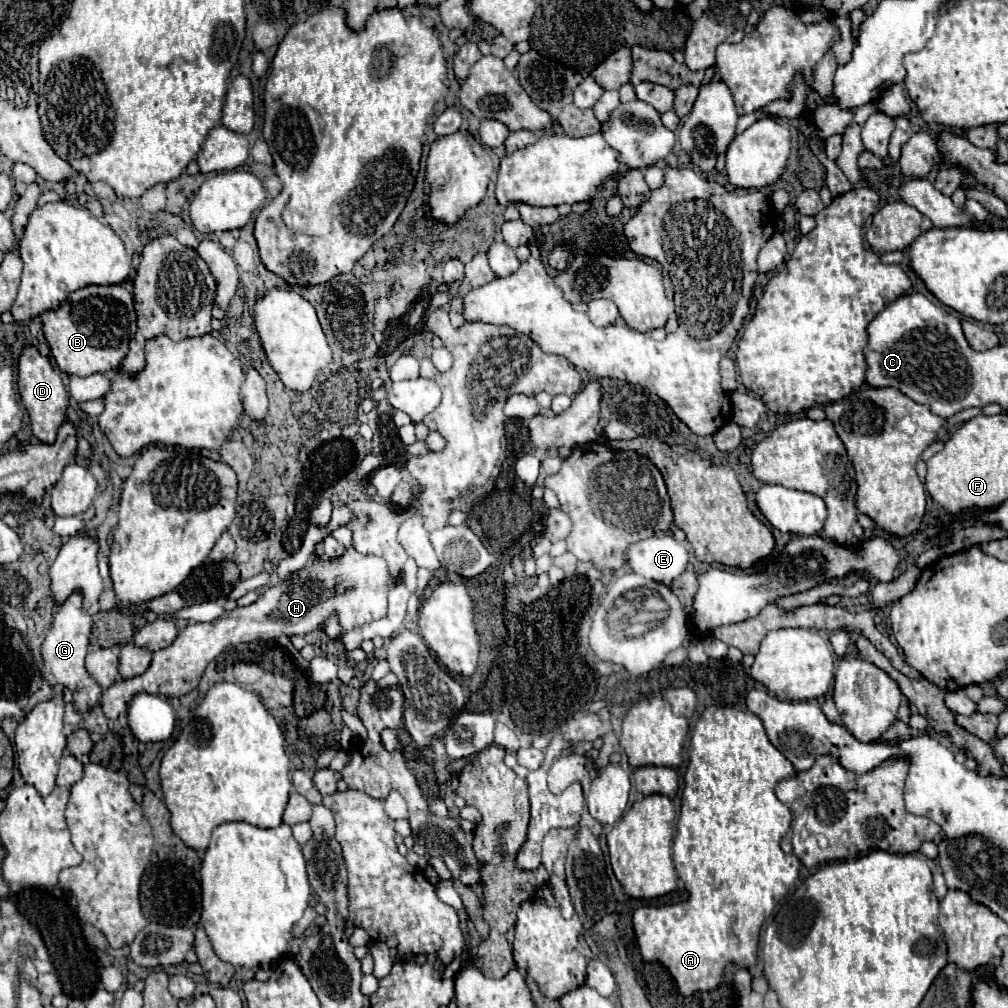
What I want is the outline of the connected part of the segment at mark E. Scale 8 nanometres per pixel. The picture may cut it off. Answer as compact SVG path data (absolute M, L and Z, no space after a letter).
M669 534L651 536L627 548L627 564L635 574L667 586L687 568L687 562L687 548Z

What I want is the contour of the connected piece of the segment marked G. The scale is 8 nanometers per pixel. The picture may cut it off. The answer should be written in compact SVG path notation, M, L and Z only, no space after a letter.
M75 590L57 610L51 630L47 632L43 644L41 644L41 654L43 654L43 662L45 662L45 680L49 680L51 684L63 684L65 688L69 688L73 692L73 704L79 712L87 712L91 708L95 708L99 696L101 696L101 686L89 676L89 672L85 670L85 654L87 654L87 646L89 646L89 634L93 628L93 618L87 610L83 610L83 594L79 590Z

